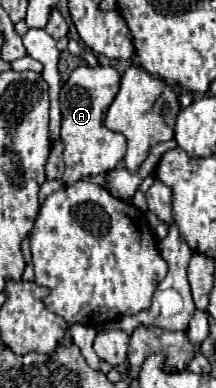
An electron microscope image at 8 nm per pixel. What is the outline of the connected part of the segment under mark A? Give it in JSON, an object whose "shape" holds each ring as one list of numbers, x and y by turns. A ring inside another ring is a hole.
{"shape":[[77,67,71,71,67,83,61,87,59,103,61,103,61,141,63,141,63,187,73,185,75,181,107,173,117,167,117,163,125,157,125,137,109,131,103,125,103,117,107,107,115,99,119,91,121,75,113,67]]}

